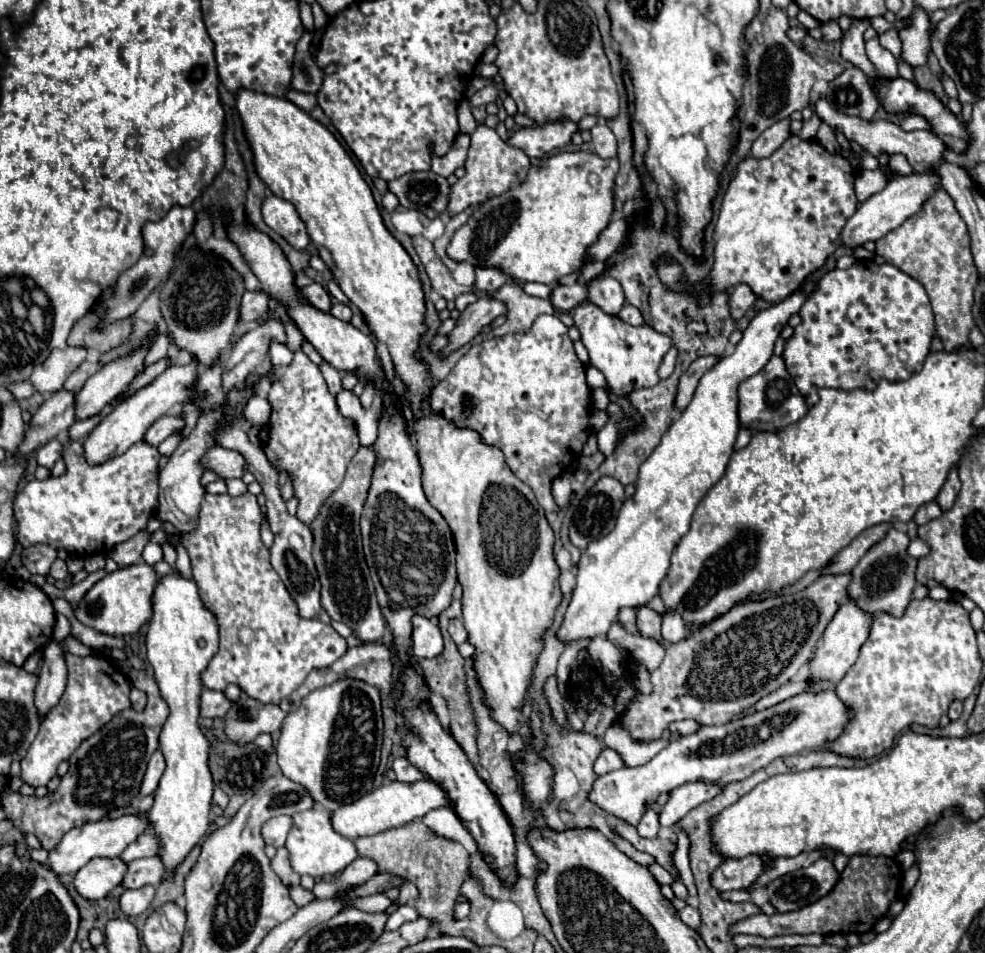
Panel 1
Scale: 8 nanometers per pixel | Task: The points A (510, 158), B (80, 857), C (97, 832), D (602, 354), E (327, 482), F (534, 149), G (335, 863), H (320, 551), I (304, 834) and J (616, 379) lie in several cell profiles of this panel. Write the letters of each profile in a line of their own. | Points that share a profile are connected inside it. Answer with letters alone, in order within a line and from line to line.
A
B C
D J
E
F
G I
H

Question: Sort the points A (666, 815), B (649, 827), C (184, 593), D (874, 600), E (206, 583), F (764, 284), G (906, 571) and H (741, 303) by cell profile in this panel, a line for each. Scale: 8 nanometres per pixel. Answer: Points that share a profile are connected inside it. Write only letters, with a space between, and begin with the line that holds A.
A
B
C
D G
E
F
H

